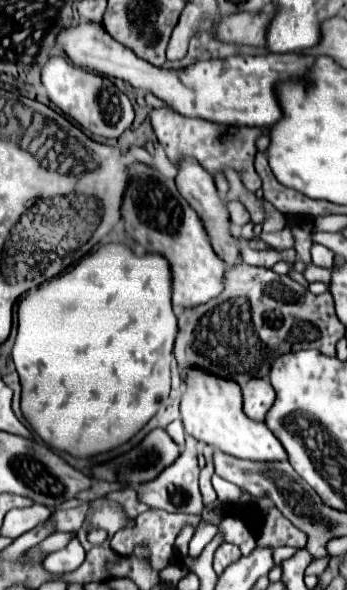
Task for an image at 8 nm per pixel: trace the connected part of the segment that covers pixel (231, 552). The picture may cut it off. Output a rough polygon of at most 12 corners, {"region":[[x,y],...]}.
{"region":[[223,543],[215,552],[213,568],[217,574],[241,556],[236,545]]}

